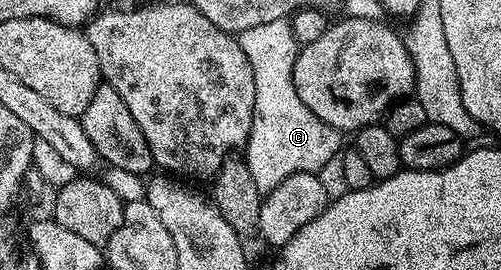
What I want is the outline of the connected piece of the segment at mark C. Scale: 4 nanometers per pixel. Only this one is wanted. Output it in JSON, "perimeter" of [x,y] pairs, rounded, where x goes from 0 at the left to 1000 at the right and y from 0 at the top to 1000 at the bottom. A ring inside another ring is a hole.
{"perimeter":[[[573,74],[499,100],[499,115],[477,122],[475,148],[507,278],[507,441],[499,456],[491,593],[515,707],[529,722],[573,652],[591,637],[637,644],[663,593],[665,607],[683,552],[683,493],[637,448],[627,411],[595,367],[583,289],[595,163]]]}

